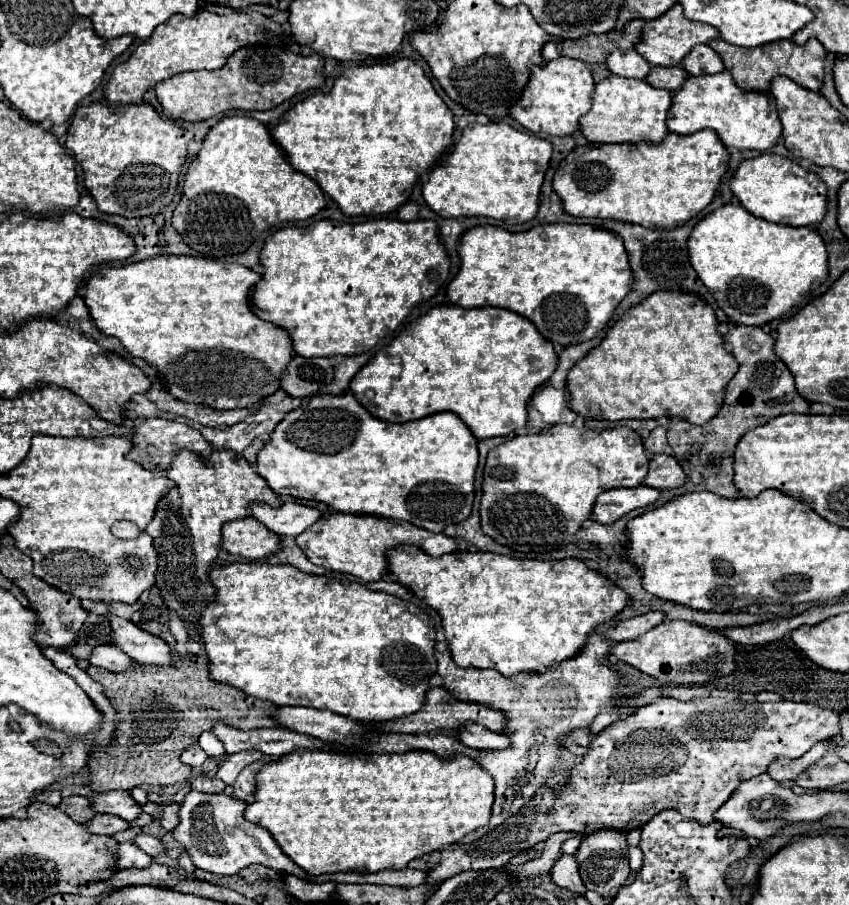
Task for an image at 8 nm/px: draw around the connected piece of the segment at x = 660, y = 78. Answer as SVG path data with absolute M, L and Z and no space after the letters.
M651 66L645 82L649 82L653 88L663 88L663 90L675 90L679 88L687 78L687 72L679 66L673 68L663 68L663 66Z

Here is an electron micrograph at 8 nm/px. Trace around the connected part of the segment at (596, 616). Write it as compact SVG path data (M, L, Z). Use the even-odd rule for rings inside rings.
M399 544L387 550L389 572L413 594L431 608L435 608L443 620L445 638L451 658L457 666L467 668L493 668L505 676L519 672L537 672L555 662L573 658L585 644L587 634L611 620L625 606L629 598L625 590L615 586L607 576L585 566L583 560L565 558L557 562L545 560L519 560L513 556L493 552L451 552L441 558L433 558L413 544Z

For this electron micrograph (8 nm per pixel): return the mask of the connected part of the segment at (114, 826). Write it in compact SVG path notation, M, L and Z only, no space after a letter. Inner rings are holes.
M95 814L91 820L85 822L85 828L87 832L93 832L93 834L115 834L115 832L121 832L121 830L127 830L129 824L125 820L121 820L119 816L109 816L109 814Z

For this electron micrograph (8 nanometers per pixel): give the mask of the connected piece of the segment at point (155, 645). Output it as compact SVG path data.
M107 614L105 618L109 620L109 628L113 632L113 644L121 648L127 656L131 656L135 662L155 666L165 666L173 662L171 646L161 638L143 632L125 618L117 618L113 614Z

